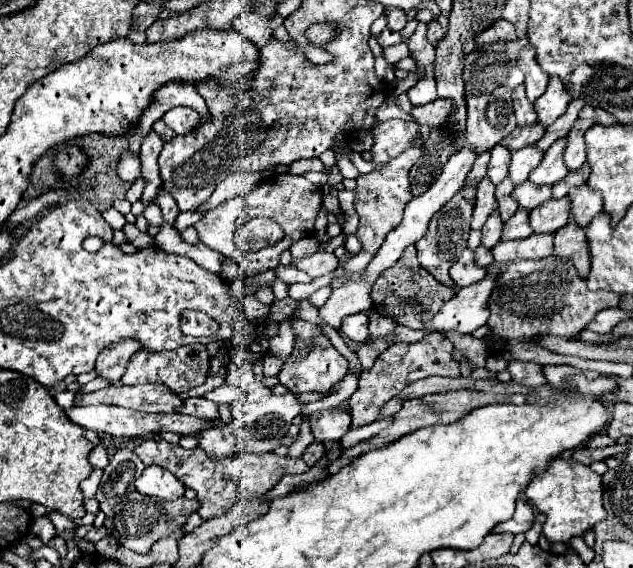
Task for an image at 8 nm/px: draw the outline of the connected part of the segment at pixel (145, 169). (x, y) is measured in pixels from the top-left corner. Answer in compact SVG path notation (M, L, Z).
M151 130L143 144L141 144L141 172L143 172L143 178L147 182L145 186L145 192L141 196L141 202L143 204L149 204L149 200L157 194L157 190L161 188L161 180L159 180L159 168L157 168L157 156L163 148L163 140Z

